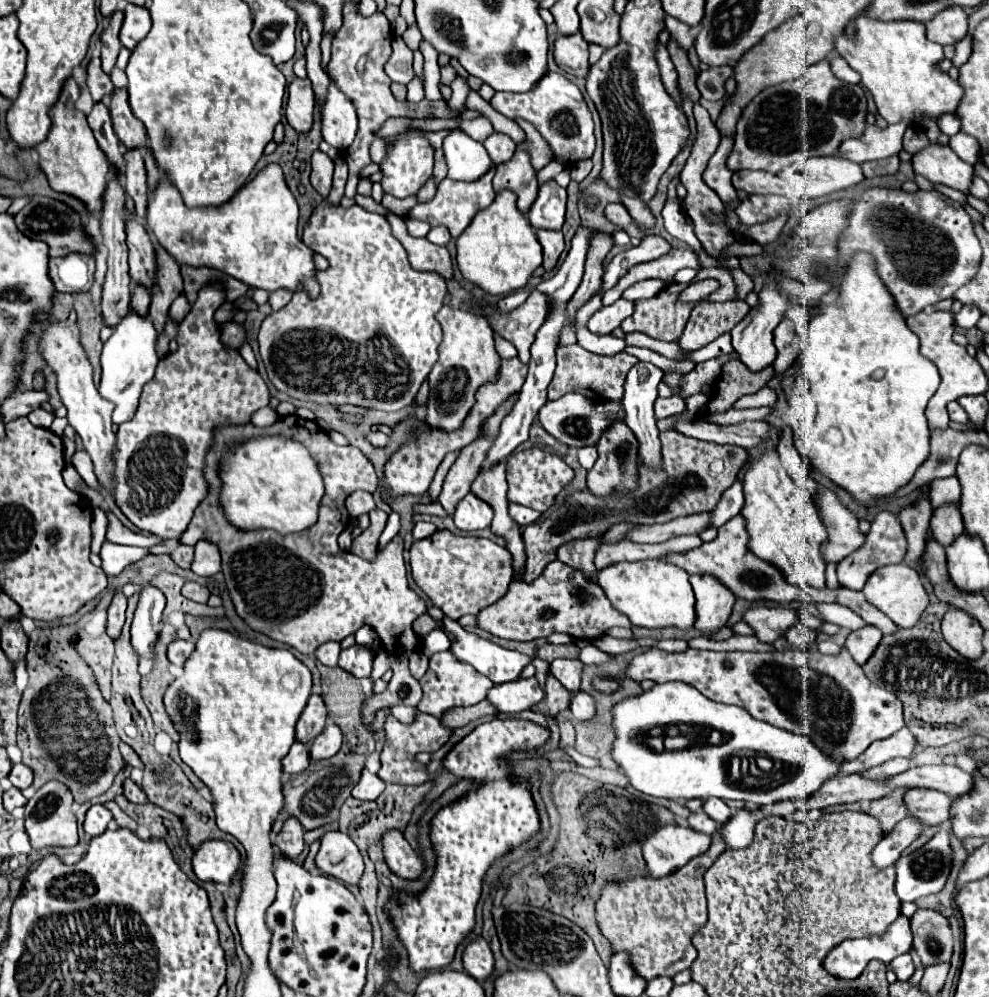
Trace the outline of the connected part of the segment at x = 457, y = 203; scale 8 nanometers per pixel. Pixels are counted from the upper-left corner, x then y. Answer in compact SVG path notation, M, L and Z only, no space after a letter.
M491 166L491 170L487 174L483 174L483 178L479 178L479 182L459 182L459 180L445 178L439 182L435 196L429 202L417 202L405 214L405 218L415 218L421 222L427 222L431 228L445 226L451 232L451 236L457 238L471 224L471 220L477 216L477 212L481 212L483 208L487 208L493 202L493 198L495 198L495 192L491 188L493 174L495 174L495 166Z

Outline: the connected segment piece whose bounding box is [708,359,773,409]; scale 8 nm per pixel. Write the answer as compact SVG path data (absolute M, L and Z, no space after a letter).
M732 359L723 365L723 374L715 382L716 394L710 399L708 409L729 409L742 396L753 394L773 378L771 368L759 372L747 370L740 360Z

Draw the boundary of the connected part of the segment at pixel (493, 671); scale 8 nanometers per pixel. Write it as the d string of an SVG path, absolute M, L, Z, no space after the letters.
M445 618L447 632L453 636L449 652L465 664L471 664L477 672L487 676L495 684L511 682L519 678L523 666L531 662L529 656L501 648L499 644L463 630L455 620Z

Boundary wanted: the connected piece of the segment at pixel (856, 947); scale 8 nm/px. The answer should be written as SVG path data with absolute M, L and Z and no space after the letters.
M901 914L901 916L887 928L887 932L885 932L883 936L864 937L841 942L839 946L835 946L835 948L827 954L823 966L825 966L825 970L827 970L829 974L833 974L833 976L839 976L839 978L857 978L857 976L865 970L865 966L867 966L869 960L877 958L877 960L889 964L895 956L909 952L911 942L913 942L913 938L911 938L911 928L909 928L909 918Z

